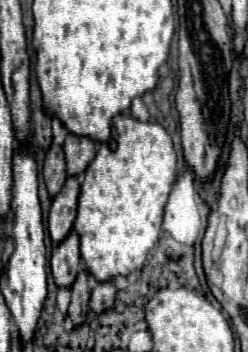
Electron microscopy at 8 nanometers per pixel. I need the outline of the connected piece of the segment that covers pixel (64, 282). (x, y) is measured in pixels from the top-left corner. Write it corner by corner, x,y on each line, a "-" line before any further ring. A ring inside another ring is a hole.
71,232
51,256
51,274
57,288
71,288
77,274
83,270
81,254
79,254
79,236

